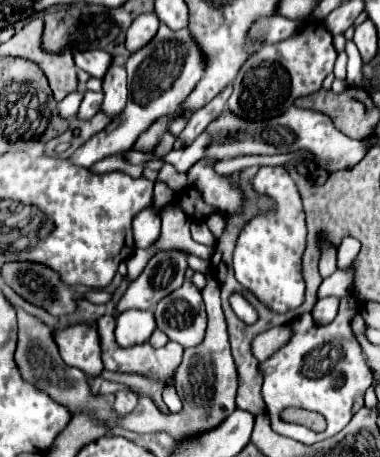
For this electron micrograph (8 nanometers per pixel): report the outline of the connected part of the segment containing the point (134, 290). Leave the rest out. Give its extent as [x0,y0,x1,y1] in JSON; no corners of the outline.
[118,250,188,312]

